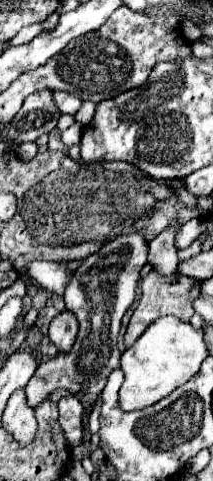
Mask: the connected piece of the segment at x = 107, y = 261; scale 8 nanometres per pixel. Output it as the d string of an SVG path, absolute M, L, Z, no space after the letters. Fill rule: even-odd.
M141 233L121 235L115 241L103 245L95 255L89 255L85 263L77 269L75 277L63 291L67 311L71 311L79 321L79 335L71 351L59 353L57 357L43 361L33 377L29 379L25 393L31 407L41 405L51 397L53 391L65 389L75 395L83 409L91 413L97 397L101 395L107 377L113 369L119 369L121 351L117 349L119 325L125 311L135 299L135 289L139 281L139 271L147 263L147 243Z

